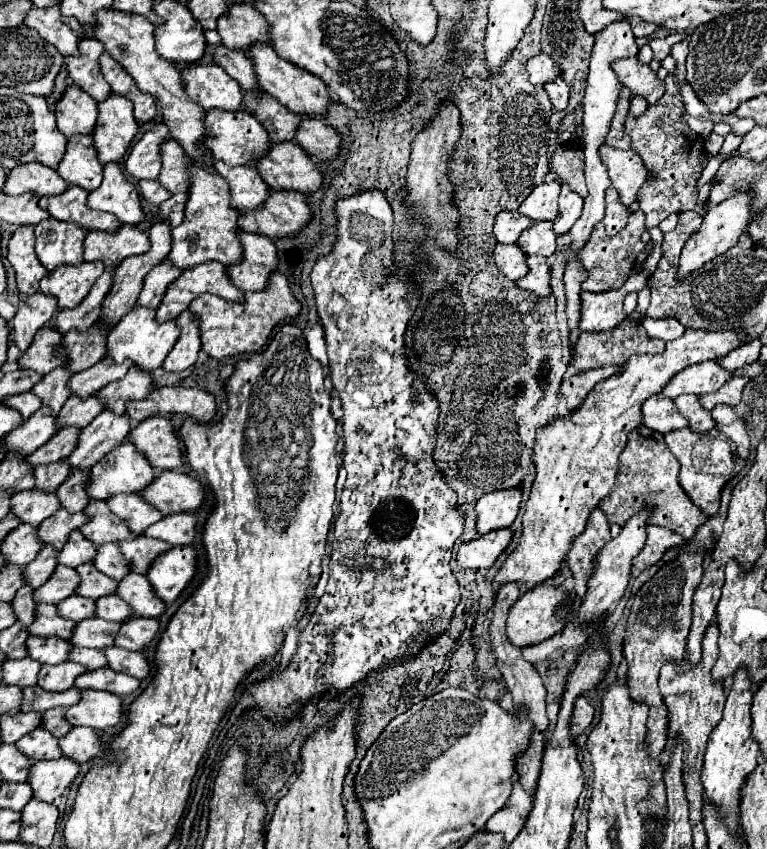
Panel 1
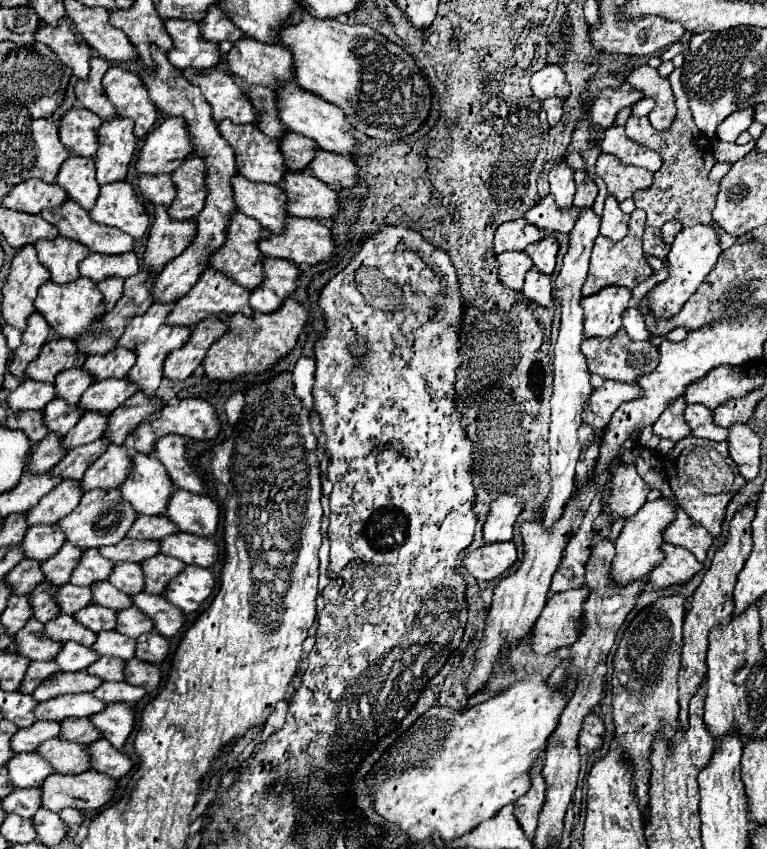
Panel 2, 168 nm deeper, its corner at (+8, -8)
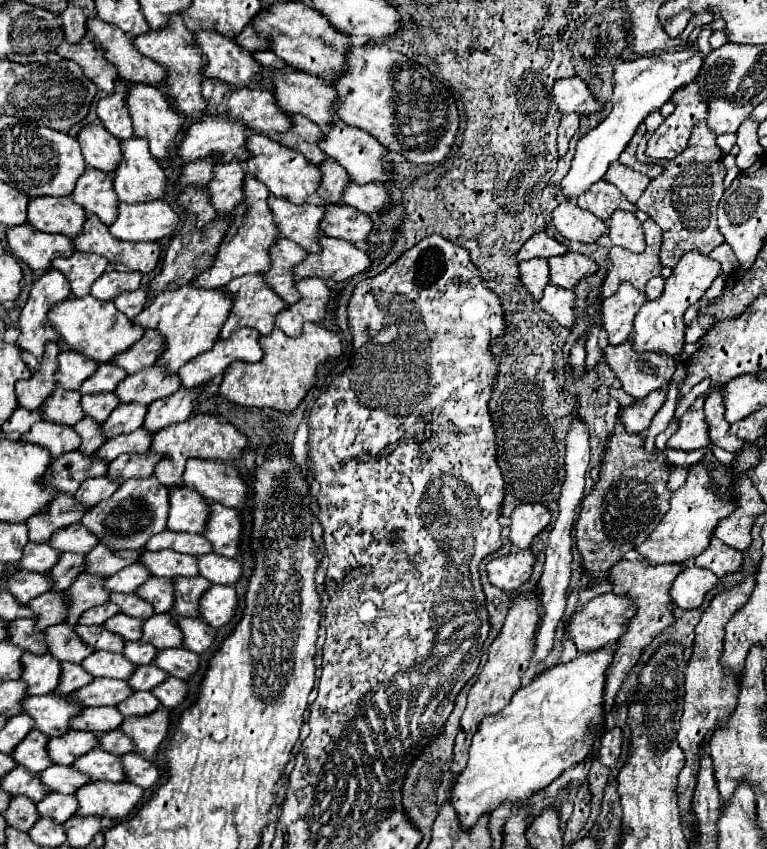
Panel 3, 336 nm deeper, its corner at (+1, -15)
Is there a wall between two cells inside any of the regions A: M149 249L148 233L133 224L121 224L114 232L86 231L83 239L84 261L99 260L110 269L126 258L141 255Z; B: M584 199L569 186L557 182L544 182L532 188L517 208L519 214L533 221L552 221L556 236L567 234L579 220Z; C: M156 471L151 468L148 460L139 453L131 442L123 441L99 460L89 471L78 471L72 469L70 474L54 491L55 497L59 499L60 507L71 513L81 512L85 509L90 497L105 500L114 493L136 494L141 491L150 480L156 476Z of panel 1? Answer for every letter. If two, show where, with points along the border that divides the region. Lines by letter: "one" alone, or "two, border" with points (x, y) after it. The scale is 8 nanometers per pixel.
A: one
B: two, border (561, 183), (557, 197), (557, 214), (552, 221)
C: two, border (86, 471), (87, 478), (84, 481), (83, 487), (89, 497)

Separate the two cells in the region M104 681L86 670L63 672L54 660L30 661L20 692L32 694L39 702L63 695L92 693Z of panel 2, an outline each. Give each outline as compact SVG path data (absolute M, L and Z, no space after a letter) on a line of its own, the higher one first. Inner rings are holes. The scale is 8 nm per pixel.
M54 660L48 661L30 661L28 672L25 674L24 683L21 683L20 692L32 694L40 687L41 683L52 678L61 672L61 667Z
M86 670L77 672L59 672L33 691L33 697L39 702L48 702L53 698L63 695L79 695L80 693L92 693L101 686L104 681Z

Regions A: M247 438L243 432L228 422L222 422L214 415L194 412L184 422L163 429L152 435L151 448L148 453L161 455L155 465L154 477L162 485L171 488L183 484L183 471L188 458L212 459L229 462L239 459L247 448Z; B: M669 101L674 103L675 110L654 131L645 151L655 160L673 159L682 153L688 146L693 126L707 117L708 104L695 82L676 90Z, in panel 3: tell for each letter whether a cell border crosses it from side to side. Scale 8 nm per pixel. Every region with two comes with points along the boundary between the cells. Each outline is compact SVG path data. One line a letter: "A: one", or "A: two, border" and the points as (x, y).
A: one
B: one

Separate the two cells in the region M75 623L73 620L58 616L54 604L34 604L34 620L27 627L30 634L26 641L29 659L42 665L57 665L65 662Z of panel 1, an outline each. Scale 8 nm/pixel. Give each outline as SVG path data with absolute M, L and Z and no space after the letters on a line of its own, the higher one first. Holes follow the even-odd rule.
M47 603L34 604L34 620L27 627L30 636L55 636L70 641L76 622L58 616L56 605Z
M30 636L26 641L26 652L30 660L42 665L57 665L66 661L70 650L70 641L55 636Z

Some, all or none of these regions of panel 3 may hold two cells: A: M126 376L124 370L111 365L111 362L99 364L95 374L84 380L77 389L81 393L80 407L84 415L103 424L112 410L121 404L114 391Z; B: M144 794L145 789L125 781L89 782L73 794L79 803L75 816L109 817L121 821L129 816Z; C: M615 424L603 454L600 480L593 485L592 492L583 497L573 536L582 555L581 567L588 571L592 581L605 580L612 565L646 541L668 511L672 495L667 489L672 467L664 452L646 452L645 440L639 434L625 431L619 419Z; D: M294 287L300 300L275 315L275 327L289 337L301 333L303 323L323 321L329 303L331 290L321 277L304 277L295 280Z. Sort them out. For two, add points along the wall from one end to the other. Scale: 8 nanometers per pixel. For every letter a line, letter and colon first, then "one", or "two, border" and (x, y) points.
A: two, border (113, 392), (83, 394), (81, 396)
B: one
C: one
D: one

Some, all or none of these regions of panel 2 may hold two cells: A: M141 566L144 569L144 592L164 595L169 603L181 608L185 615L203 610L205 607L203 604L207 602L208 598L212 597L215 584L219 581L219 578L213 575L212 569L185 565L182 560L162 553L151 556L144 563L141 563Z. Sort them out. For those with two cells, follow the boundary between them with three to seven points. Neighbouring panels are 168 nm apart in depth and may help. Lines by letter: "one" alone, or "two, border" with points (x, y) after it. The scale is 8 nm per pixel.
A: two, border (186, 565), (169, 584), (163, 592), (164, 594)

